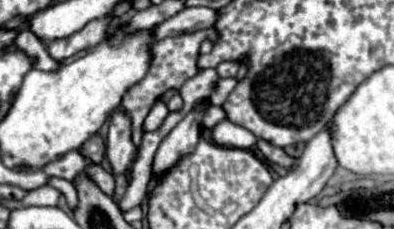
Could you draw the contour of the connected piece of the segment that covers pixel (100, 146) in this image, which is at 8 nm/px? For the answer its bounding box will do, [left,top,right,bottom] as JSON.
[78,133,106,165]

